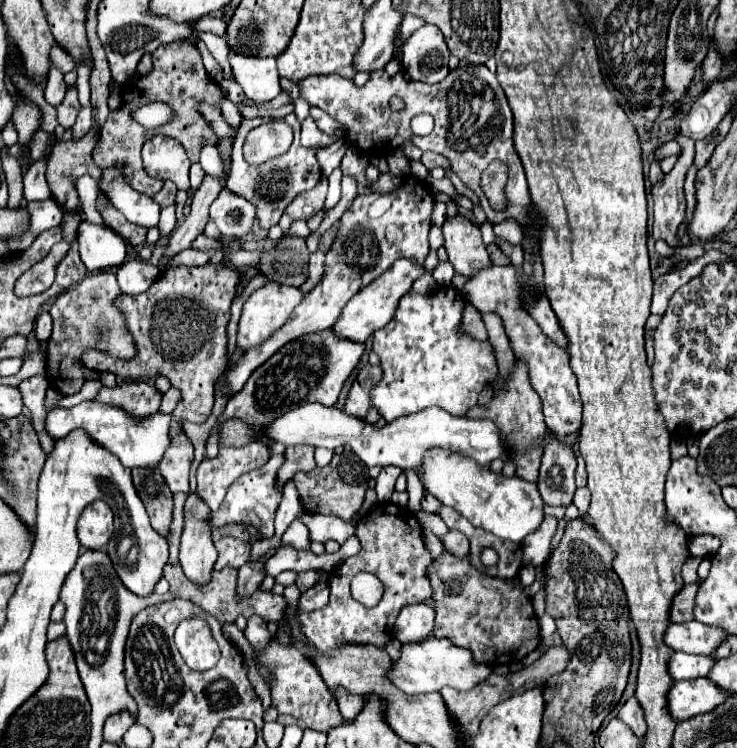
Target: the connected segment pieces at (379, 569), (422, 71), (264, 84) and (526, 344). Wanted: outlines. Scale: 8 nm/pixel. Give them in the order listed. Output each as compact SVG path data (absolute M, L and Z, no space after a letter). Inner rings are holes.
M378 503L366 517L356 523L354 533L362 545L360 553L346 559L342 565L332 569L328 577L330 601L326 607L316 611L298 611L298 625L304 637L314 643L320 651L336 649L344 641L352 643L372 643L384 647L392 639L392 627L402 607L412 603L422 603L430 599L430 585L424 569L433 561L430 552L424 547L424 541L418 537L416 515L408 509L396 507L392 503ZM368 571L374 573L382 585L384 595L376 607L364 607L350 595L350 581L356 573Z
M436 25L414 31L402 47L402 67L422 83L440 83L448 75L448 47Z
M230 49L228 63L232 77L244 89L246 97L258 103L272 101L280 93L278 69L272 57L248 57Z
M492 265L492 269L486 269L480 273L480 277L474 277L462 287L464 297L468 303L476 305L480 311L494 311L502 317L506 335L510 337L510 345L518 359L526 361L530 367L530 383L532 389L540 395L542 401L542 413L544 423L554 433L574 433L582 425L582 403L578 395L578 383L576 375L570 369L570 351L566 347L558 347L552 339L548 339L536 321L528 317L524 309L520 309L518 303L518 283L516 283L516 269L510 267L498 267Z

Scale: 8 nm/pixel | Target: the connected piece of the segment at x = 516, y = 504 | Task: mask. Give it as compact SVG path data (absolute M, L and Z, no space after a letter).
M442 447L428 449L420 467L416 467L416 473L424 489L442 505L456 509L474 527L494 533L500 539L516 543L524 541L524 537L534 533L544 519L544 501L534 483L518 477L508 479L500 473L492 473L488 467L478 465L472 457L464 457Z

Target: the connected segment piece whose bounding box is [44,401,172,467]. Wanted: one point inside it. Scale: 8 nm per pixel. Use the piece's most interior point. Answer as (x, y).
(136, 443)

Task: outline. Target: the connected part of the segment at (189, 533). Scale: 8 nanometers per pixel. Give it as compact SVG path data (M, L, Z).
M194 493L188 495L186 507L186 525L182 533L182 545L180 545L180 565L184 575L196 583L204 585L212 579L212 569L216 563L216 547L210 537L208 525L204 525L204 517L208 517L210 509L196 497Z

